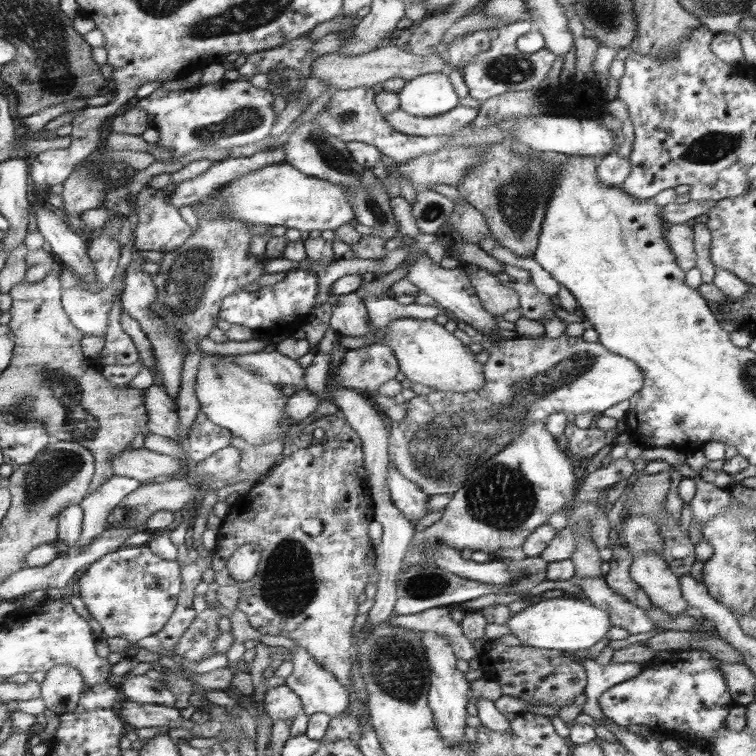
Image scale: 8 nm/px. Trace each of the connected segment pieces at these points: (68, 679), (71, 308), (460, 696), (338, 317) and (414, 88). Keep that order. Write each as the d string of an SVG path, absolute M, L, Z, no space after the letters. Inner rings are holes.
M60 665L46 674L41 689L45 708L58 715L66 715L78 707L80 695L85 690L84 679L72 667Z
M114 284L102 292L92 293L80 287L62 291L63 308L70 315L71 323L76 325L85 336L105 337L109 327L109 312L116 297Z
M434 632L422 634L422 644L426 658L428 661L428 668L430 669L430 691L427 694L427 700L430 702L431 710L434 712L435 724L438 726L440 736L447 742L450 748L454 748L456 744L466 742L464 736L464 728L466 728L466 706L470 702L468 698L468 680L464 678L464 674L456 668L455 650L452 649L450 640L444 639L444 635Z
M354 292L339 298L338 304L333 307L329 325L340 336L364 336L378 330L371 328L367 305Z
M447 72L413 78L398 92L400 109L424 118L452 111L459 106L459 97Z

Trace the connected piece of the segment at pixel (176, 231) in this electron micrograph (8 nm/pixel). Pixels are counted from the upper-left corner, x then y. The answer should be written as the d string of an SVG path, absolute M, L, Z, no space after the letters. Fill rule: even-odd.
M145 186L133 200L134 211L138 215L138 223L133 233L133 247L135 250L159 250L170 252L182 246L192 234L192 229L182 219L179 208L172 206L166 197L164 189L154 189Z

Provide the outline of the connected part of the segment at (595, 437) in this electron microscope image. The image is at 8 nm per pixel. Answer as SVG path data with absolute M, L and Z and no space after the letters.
M572 419L567 424L567 430L564 434L567 436L569 451L581 461L586 458L592 458L598 450L611 444L618 438L622 432L614 430L601 430L594 425L588 429L581 430Z

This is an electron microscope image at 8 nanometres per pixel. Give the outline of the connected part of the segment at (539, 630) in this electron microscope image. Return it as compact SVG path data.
M569 595L560 598L542 599L512 615L507 626L511 634L526 647L558 650L576 654L592 648L602 638L609 638L613 628L609 612L585 599L574 599Z

